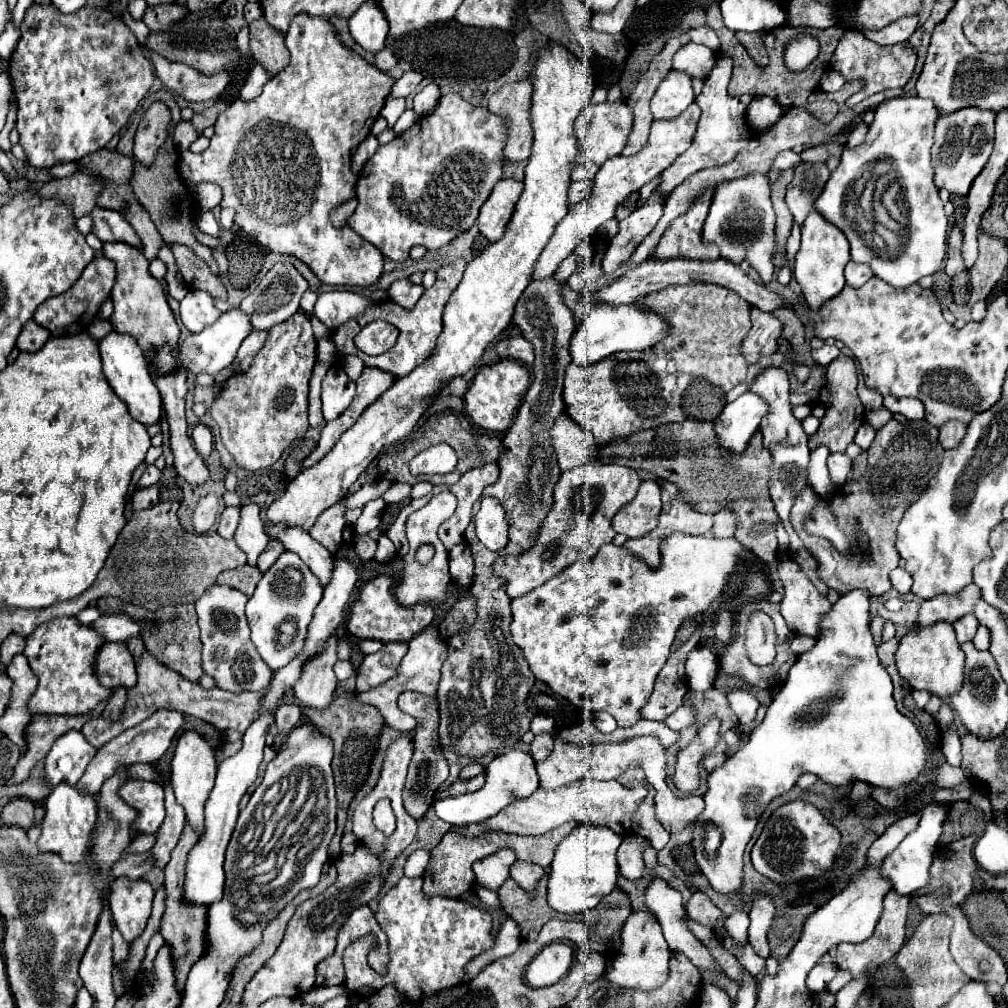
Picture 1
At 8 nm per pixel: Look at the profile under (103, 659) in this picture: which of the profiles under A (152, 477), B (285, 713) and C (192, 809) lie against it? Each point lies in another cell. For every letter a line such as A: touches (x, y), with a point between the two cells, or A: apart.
A: apart
B: apart
C: apart

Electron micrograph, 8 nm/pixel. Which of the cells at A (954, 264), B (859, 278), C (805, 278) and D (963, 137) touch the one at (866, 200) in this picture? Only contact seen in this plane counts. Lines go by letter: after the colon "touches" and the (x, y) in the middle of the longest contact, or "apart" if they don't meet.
A: touches (947, 245)
B: touches (864, 263)
C: touches (837, 228)
D: touches (931, 155)

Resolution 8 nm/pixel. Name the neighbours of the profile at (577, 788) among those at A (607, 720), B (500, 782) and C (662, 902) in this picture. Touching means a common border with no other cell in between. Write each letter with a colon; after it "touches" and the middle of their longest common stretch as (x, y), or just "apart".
A: apart
B: touches (499, 811)
C: apart

